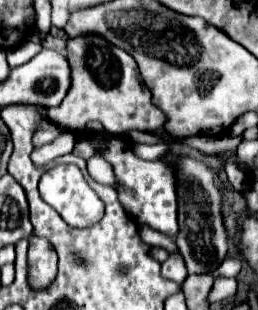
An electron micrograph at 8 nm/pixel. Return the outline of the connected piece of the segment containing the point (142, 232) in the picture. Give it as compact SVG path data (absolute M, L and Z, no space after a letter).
M147 225L140 226L139 235L143 242L150 246L161 245L167 252L177 252L177 246L175 246L175 240L173 238L165 236Z

